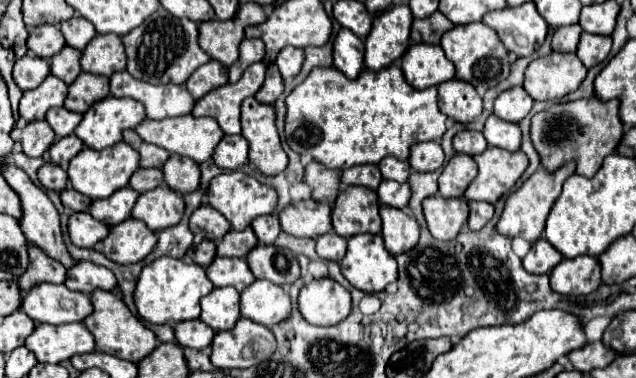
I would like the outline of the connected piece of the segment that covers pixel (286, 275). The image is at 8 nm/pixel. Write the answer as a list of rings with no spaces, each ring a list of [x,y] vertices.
[[[258,244],[246,260],[256,278],[264,278],[274,284],[292,284],[300,276],[298,260],[288,248],[278,248],[276,244]]]

